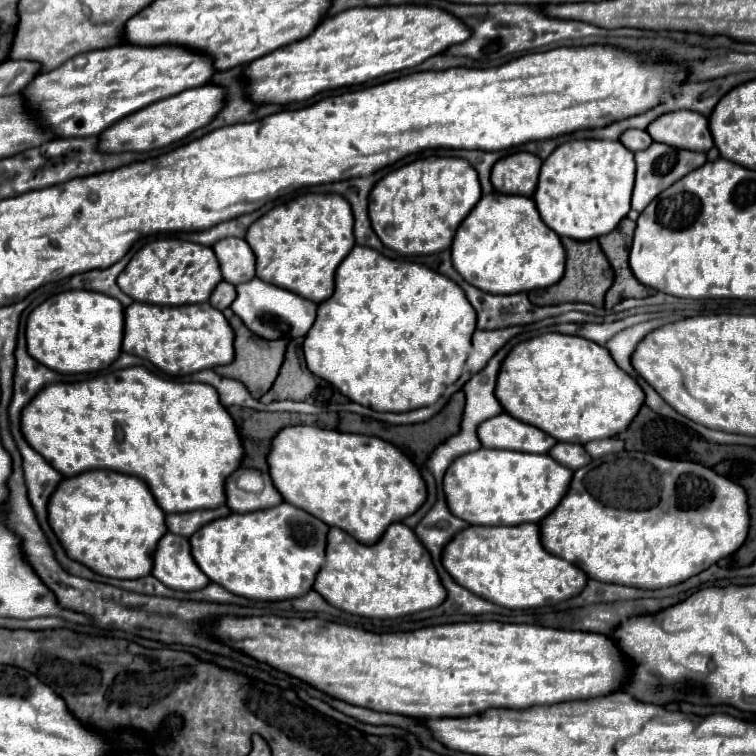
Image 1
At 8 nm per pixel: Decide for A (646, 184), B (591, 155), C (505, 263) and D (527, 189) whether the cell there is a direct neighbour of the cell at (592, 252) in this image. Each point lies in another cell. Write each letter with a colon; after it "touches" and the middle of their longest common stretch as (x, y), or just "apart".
A: apart
B: touches (577, 239)
C: touches (563, 273)
D: apart

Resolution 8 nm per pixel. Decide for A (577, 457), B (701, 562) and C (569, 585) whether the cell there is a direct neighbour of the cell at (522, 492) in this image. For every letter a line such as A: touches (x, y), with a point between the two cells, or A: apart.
A: touches (559, 462)
B: touches (560, 500)
C: touches (503, 525)

